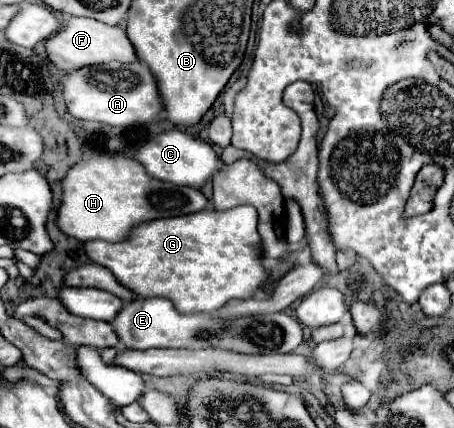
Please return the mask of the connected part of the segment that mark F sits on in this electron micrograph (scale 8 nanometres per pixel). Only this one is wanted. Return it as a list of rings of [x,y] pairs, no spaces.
[[[66,17],[64,27],[44,41],[44,49],[48,61],[62,71],[72,71],[72,67],[98,65],[108,61],[122,61],[122,63],[136,61],[132,43],[128,41],[126,33],[120,27],[110,27],[88,17]]]

